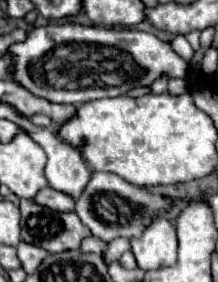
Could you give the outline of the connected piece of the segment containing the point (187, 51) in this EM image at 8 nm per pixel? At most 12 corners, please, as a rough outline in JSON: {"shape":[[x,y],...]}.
{"shape":[[183,35],[175,37],[171,45],[177,55],[191,61],[193,49]]}

